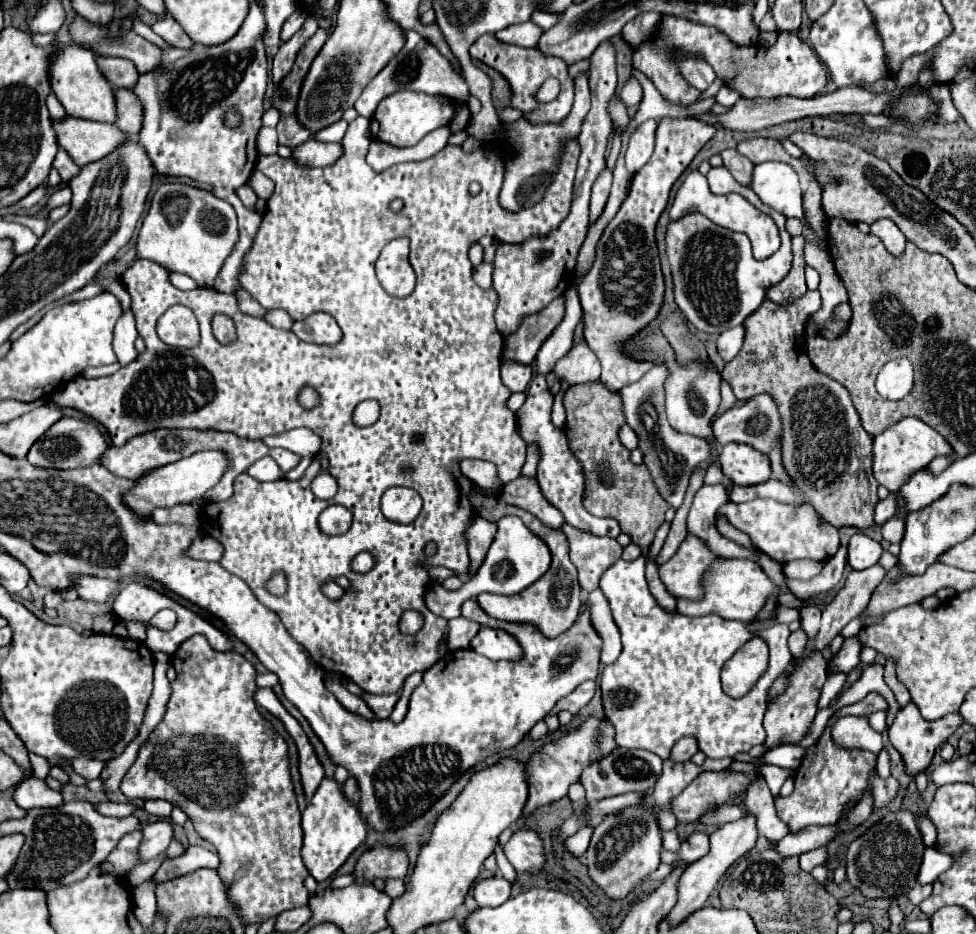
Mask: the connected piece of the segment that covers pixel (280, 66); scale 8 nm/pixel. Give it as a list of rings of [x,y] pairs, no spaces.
[[[308,17],[302,25],[302,29],[286,43],[280,45],[278,53],[274,55],[272,67],[274,67],[274,83],[278,83],[294,65],[294,59],[298,55],[298,49],[302,49],[306,45],[306,41],[318,31],[318,23],[314,23],[314,17]]]

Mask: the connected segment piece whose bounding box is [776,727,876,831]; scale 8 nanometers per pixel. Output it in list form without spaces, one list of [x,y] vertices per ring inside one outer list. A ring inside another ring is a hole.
[[[826,727],[818,743],[808,749],[806,759],[794,775],[792,795],[776,799],[778,817],[782,817],[782,821],[786,821],[792,831],[798,831],[806,825],[834,825],[848,801],[862,799],[862,793],[870,781],[870,771],[876,767],[874,753],[862,751],[858,747],[838,747],[830,731],[832,727]]]

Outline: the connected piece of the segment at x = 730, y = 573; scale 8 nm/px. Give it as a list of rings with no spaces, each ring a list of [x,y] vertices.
[[[718,557],[718,561],[712,561],[702,577],[702,599],[692,601],[686,597],[678,599],[678,613],[682,615],[706,615],[714,613],[724,619],[736,619],[736,621],[748,621],[752,619],[766,603],[770,595],[778,597],[776,585],[768,579],[768,575],[760,569],[758,563],[748,559],[728,559]]]

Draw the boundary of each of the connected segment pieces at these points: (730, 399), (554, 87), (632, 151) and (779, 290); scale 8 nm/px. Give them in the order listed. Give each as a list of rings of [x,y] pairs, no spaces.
[[[722,383],[722,403],[720,403],[720,409],[718,409],[716,415],[720,416],[720,413],[724,413],[724,411],[728,411],[730,407],[734,407],[736,401],[738,401],[738,399],[734,397],[730,385],[728,385],[728,383]]]
[[[546,79],[546,81],[544,81],[544,85],[540,87],[540,91],[538,91],[536,99],[546,103],[546,101],[556,99],[556,95],[558,95],[558,79]]]
[[[644,121],[630,137],[630,145],[626,151],[626,169],[629,173],[637,173],[646,165],[654,149],[654,131],[656,121]]]
[[[792,237],[792,253],[794,253],[794,263],[790,273],[774,287],[766,289],[766,297],[774,303],[790,303],[792,299],[804,295],[808,291],[804,283],[804,237]]]

